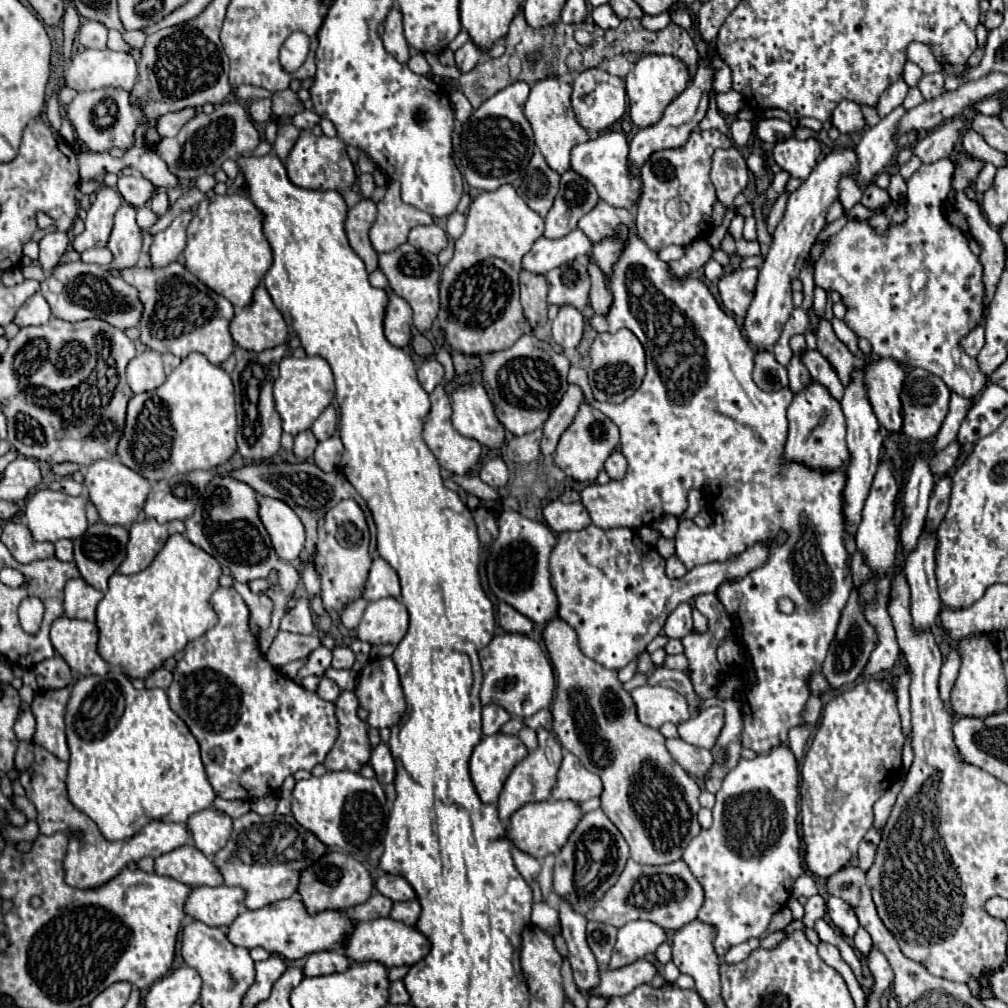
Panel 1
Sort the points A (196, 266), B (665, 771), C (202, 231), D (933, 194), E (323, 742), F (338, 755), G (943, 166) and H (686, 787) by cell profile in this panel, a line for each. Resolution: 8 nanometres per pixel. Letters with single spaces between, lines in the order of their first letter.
A C
B H
D G
E
F

